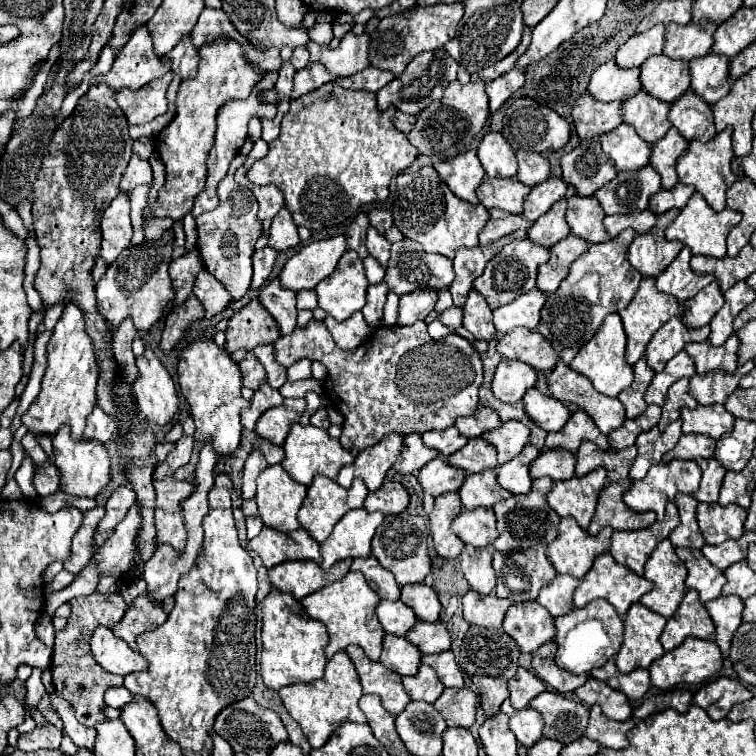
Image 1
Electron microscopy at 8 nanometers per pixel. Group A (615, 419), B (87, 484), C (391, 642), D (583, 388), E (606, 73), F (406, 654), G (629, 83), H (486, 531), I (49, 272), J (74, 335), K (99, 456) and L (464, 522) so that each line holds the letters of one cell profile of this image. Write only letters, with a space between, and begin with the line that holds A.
A D
B K
C F
E G
H L
I
J

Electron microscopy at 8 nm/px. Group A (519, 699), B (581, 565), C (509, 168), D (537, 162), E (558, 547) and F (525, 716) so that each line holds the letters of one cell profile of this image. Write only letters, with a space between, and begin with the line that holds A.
A
B E
C
D
F

